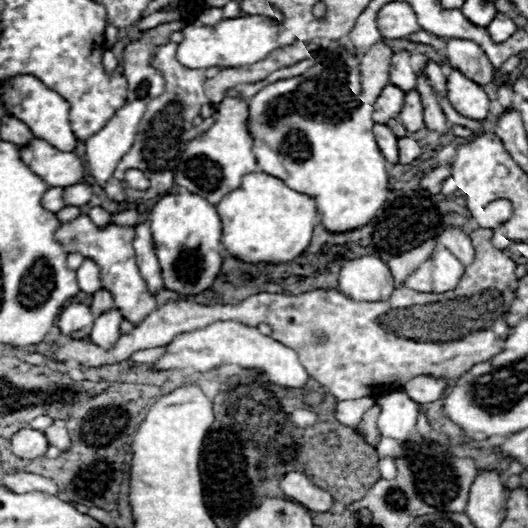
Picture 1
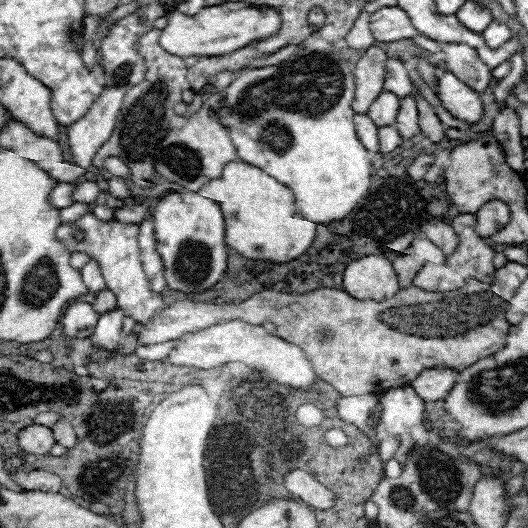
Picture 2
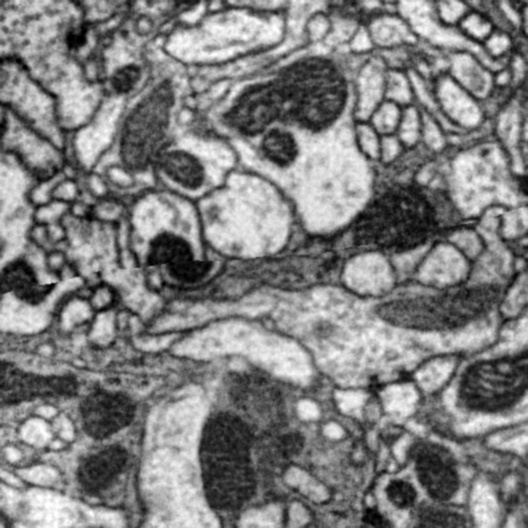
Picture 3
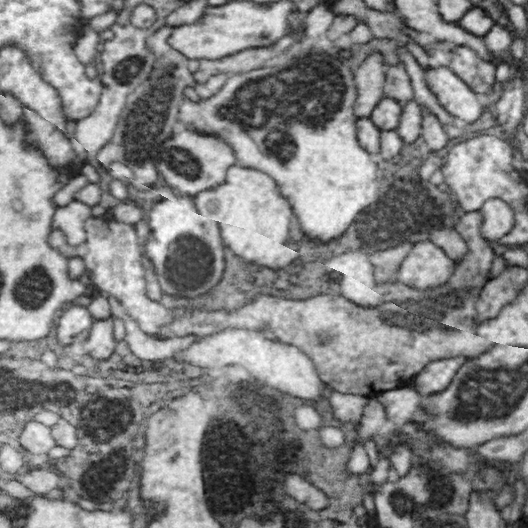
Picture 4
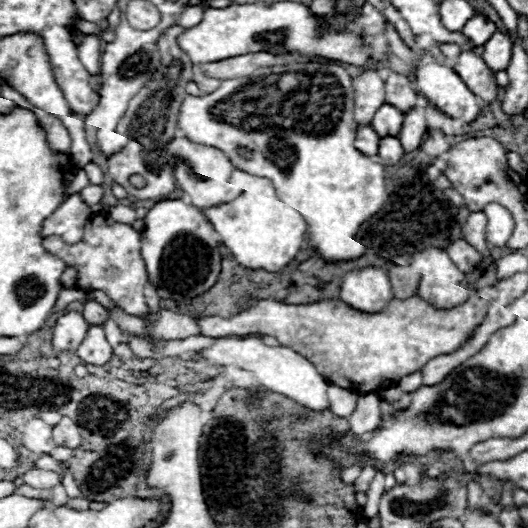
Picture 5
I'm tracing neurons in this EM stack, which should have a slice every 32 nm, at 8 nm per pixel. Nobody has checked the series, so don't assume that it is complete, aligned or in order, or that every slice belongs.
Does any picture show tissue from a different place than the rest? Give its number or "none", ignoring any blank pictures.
none

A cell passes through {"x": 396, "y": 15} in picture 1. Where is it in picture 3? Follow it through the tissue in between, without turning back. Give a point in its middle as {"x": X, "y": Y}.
{"x": 386, "y": 31}

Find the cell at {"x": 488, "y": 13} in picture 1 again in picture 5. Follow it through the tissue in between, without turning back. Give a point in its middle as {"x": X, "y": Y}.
{"x": 478, "y": 31}

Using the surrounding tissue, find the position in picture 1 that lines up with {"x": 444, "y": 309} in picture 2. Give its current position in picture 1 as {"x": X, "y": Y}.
{"x": 440, "y": 312}

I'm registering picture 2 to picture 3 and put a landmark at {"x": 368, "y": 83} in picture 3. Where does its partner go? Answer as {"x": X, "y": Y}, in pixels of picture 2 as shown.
{"x": 366, "y": 76}

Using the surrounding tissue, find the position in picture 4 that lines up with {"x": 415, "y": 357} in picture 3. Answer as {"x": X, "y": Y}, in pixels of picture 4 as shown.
{"x": 415, "y": 363}

